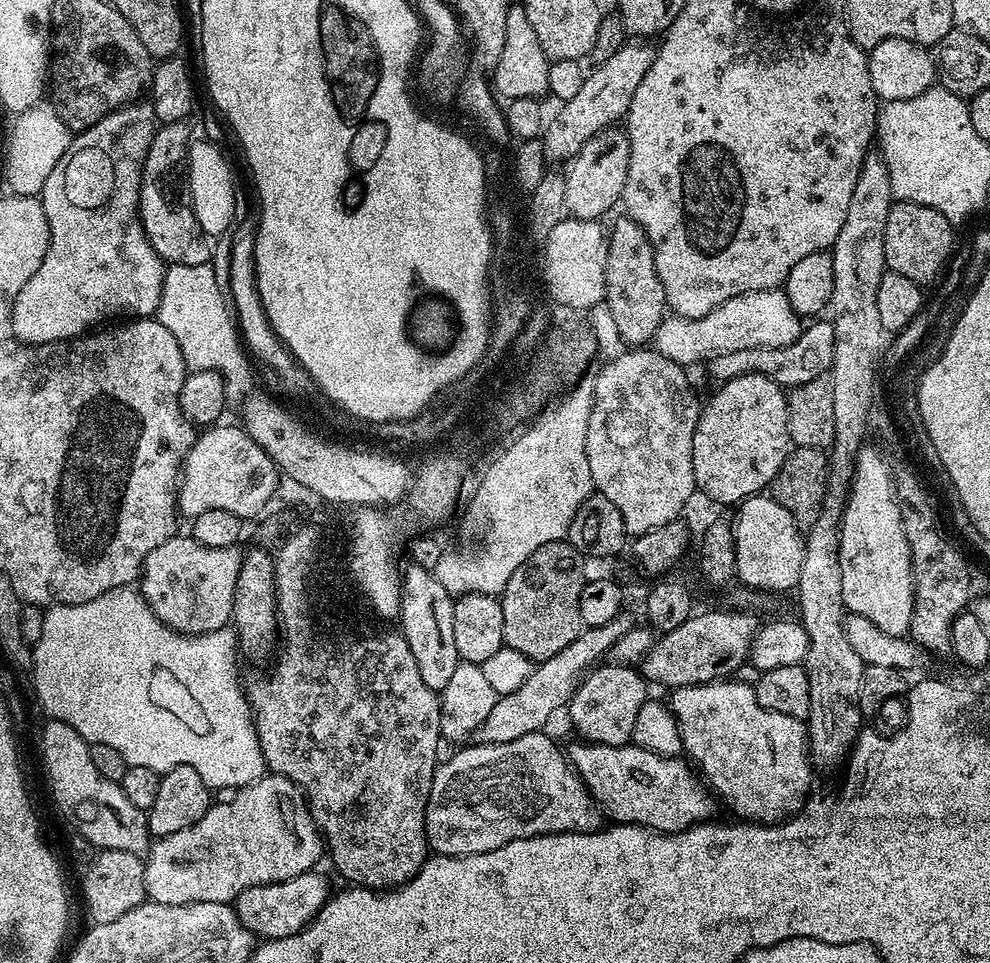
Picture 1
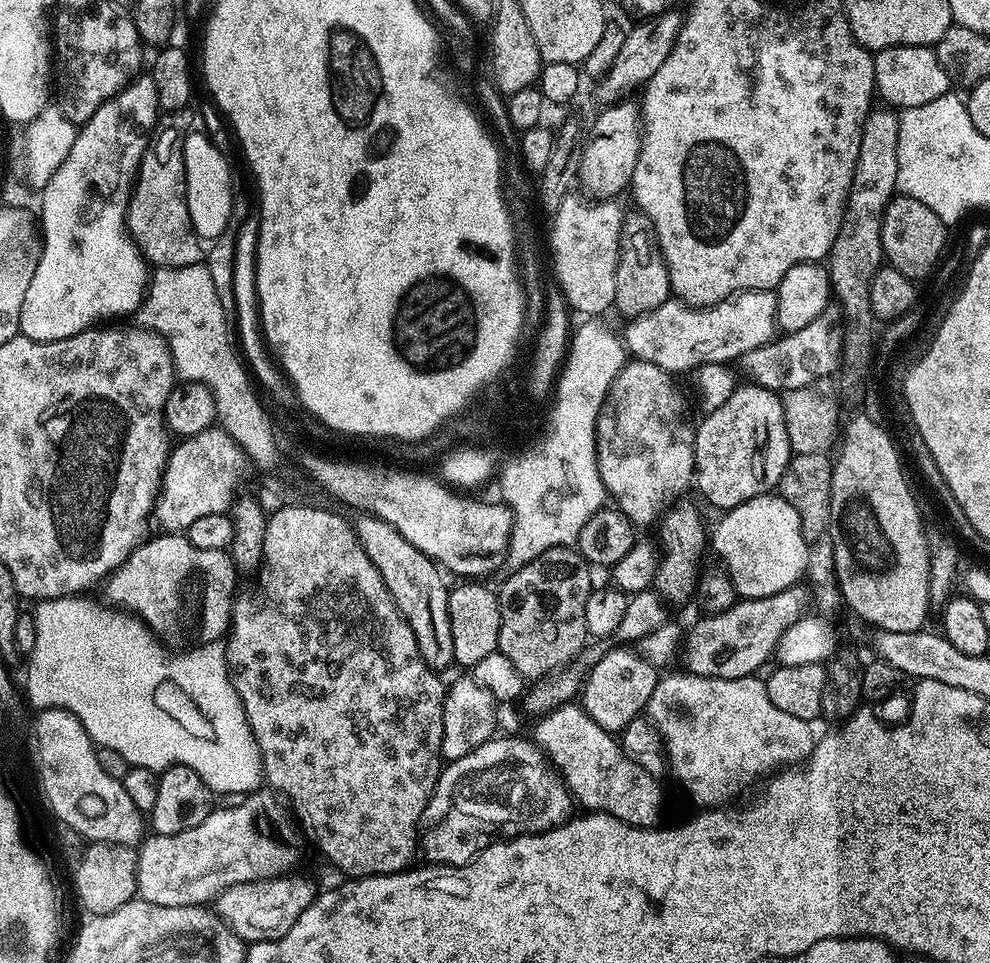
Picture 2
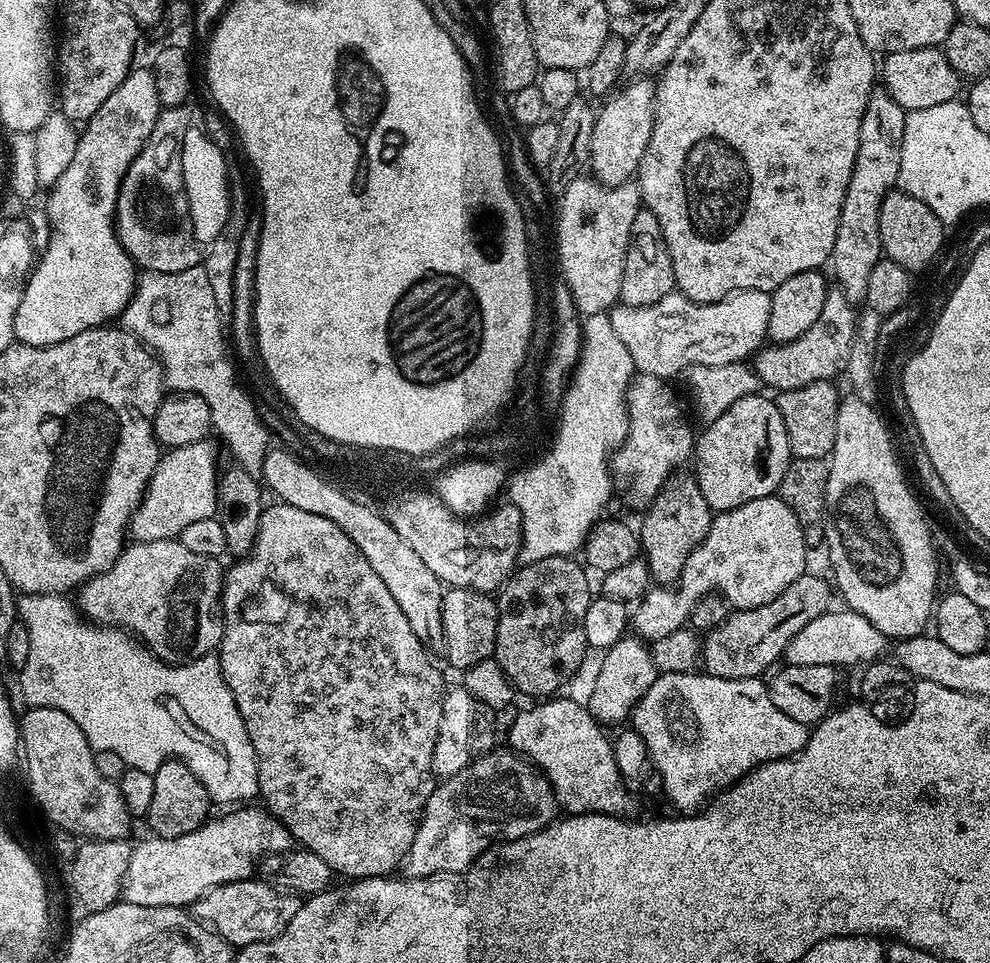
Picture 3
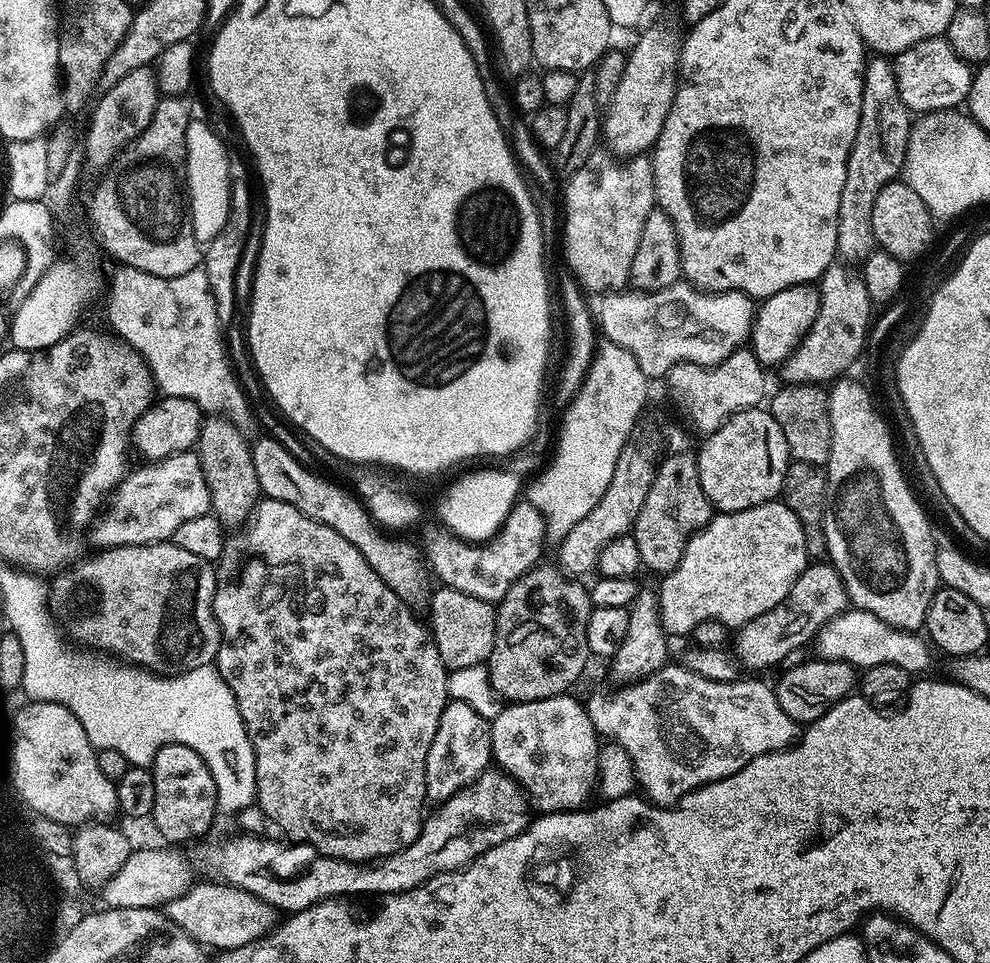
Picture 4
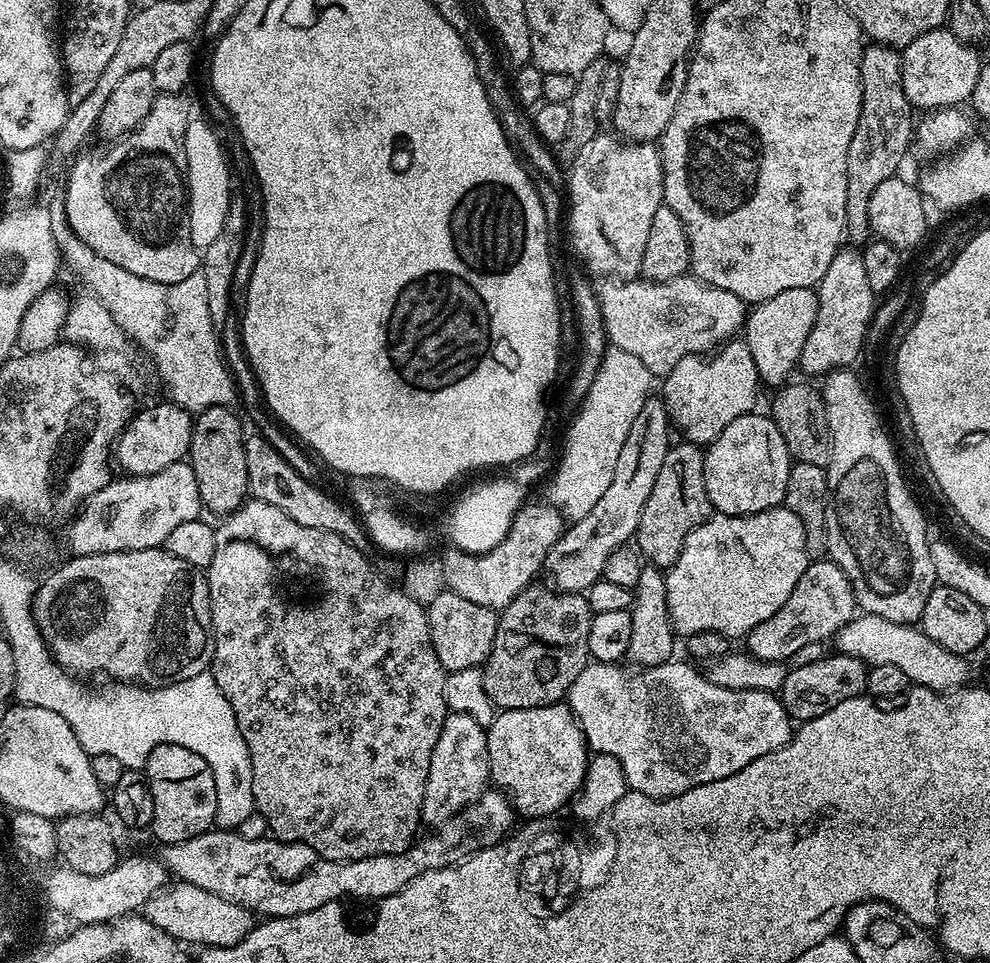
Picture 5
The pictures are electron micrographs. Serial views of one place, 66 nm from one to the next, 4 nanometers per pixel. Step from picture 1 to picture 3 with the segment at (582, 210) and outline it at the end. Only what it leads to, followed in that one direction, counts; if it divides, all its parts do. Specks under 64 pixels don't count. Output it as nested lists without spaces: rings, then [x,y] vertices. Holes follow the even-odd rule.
[[[636,78],[633,84],[621,87],[615,94],[609,95],[599,105],[594,122],[594,134],[590,138],[590,172],[595,179],[606,185],[627,184],[639,173],[640,159],[646,154],[646,146],[650,142],[650,134],[654,126],[654,110],[656,109],[656,84],[648,78]]]

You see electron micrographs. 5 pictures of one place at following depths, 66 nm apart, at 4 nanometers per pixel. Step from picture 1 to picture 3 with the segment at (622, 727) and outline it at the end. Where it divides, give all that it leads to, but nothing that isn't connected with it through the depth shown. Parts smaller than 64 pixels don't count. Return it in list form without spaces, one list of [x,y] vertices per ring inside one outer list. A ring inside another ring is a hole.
[[[625,635],[614,647],[603,653],[604,661],[592,680],[592,693],[586,699],[586,707],[601,725],[620,724],[629,719],[636,703],[654,686],[658,675],[649,645],[635,635]]]

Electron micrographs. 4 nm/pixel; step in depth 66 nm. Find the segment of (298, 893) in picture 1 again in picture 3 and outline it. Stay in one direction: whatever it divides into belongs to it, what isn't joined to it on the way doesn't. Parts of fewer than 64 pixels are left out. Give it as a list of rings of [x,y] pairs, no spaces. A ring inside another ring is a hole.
[[[256,879],[235,880],[210,889],[201,900],[191,905],[193,917],[233,946],[257,944],[282,934],[282,930],[290,926],[290,918],[298,914],[301,897],[279,892],[274,885]]]

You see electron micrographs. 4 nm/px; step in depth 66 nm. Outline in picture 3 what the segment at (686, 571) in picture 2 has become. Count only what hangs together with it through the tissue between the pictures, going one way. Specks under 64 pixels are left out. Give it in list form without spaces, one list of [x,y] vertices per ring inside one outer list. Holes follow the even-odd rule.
[[[691,475],[679,476],[669,479],[660,489],[647,505],[644,521],[638,525],[643,559],[648,561],[651,579],[660,586],[672,586],[679,581],[690,554],[704,541],[714,519],[712,508],[706,498],[702,498],[702,490],[695,479]]]

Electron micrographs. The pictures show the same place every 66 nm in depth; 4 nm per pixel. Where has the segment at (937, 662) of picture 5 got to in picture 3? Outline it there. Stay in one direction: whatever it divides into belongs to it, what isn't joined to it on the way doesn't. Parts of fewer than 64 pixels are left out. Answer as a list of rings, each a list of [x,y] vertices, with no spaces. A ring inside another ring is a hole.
[[[829,610],[823,612],[818,618],[814,618],[814,622],[806,622],[806,626],[802,626],[802,630],[798,630],[798,634],[794,634],[794,638],[788,644],[787,663],[798,666],[818,666],[819,664],[864,666],[881,659],[885,655],[886,637],[869,620],[862,618],[862,614],[851,610],[843,611]]]

